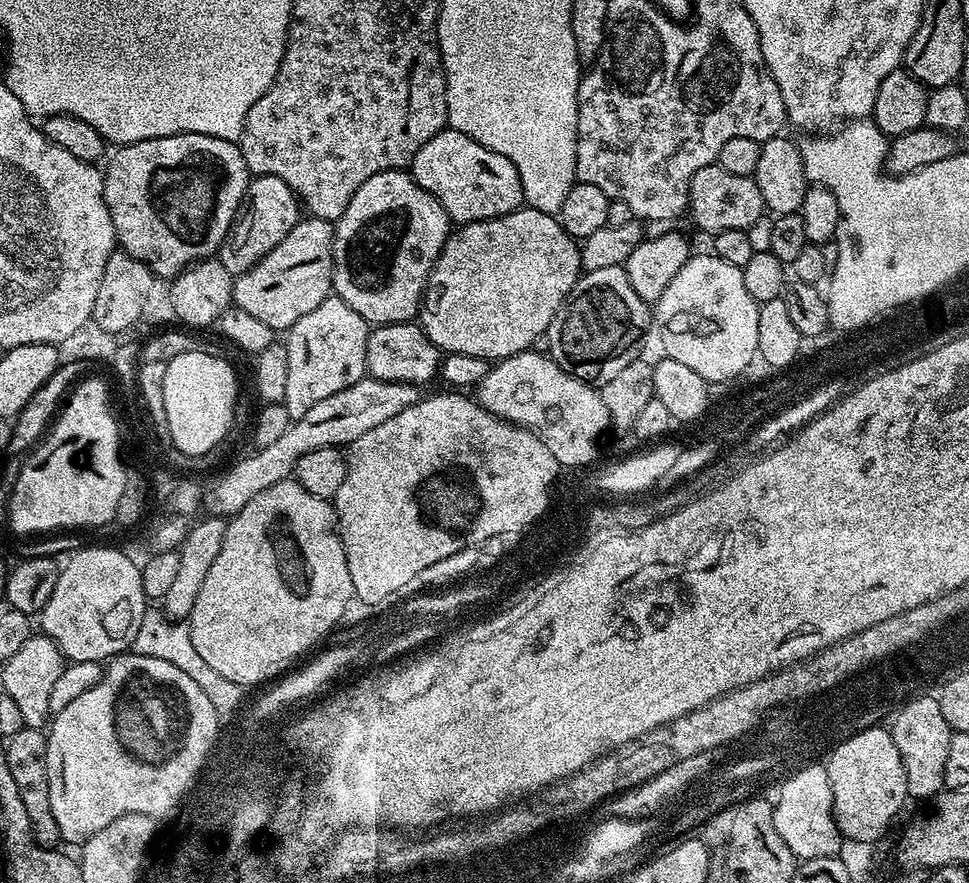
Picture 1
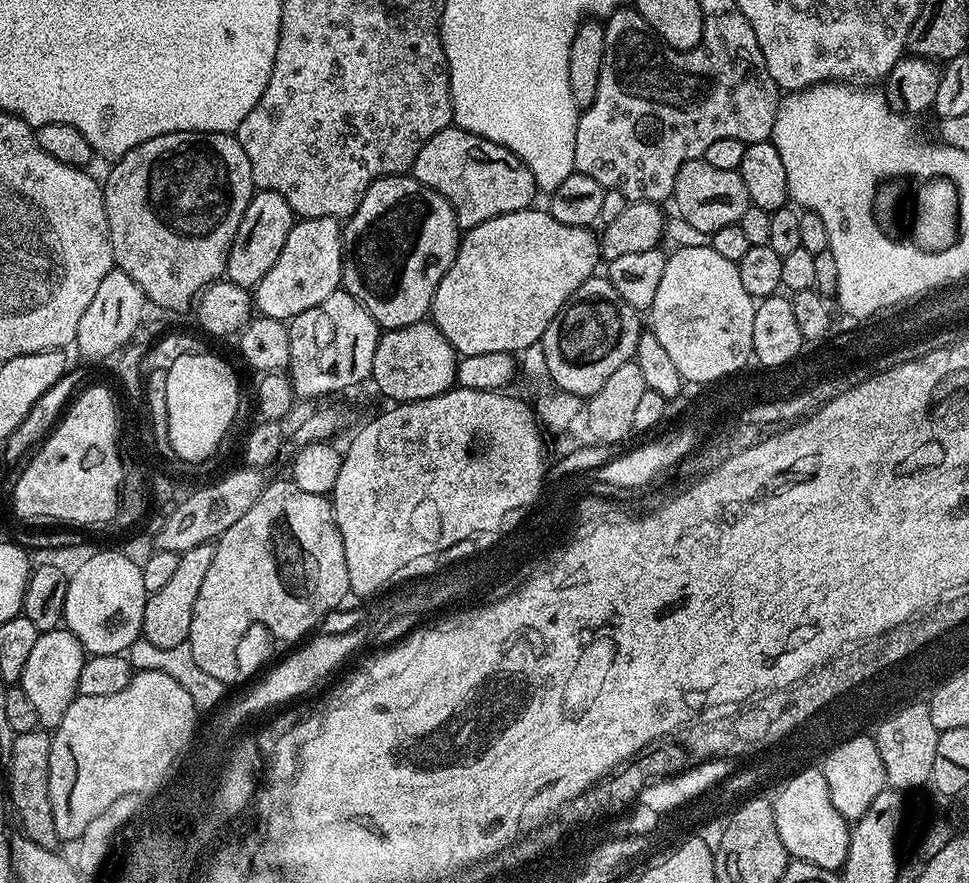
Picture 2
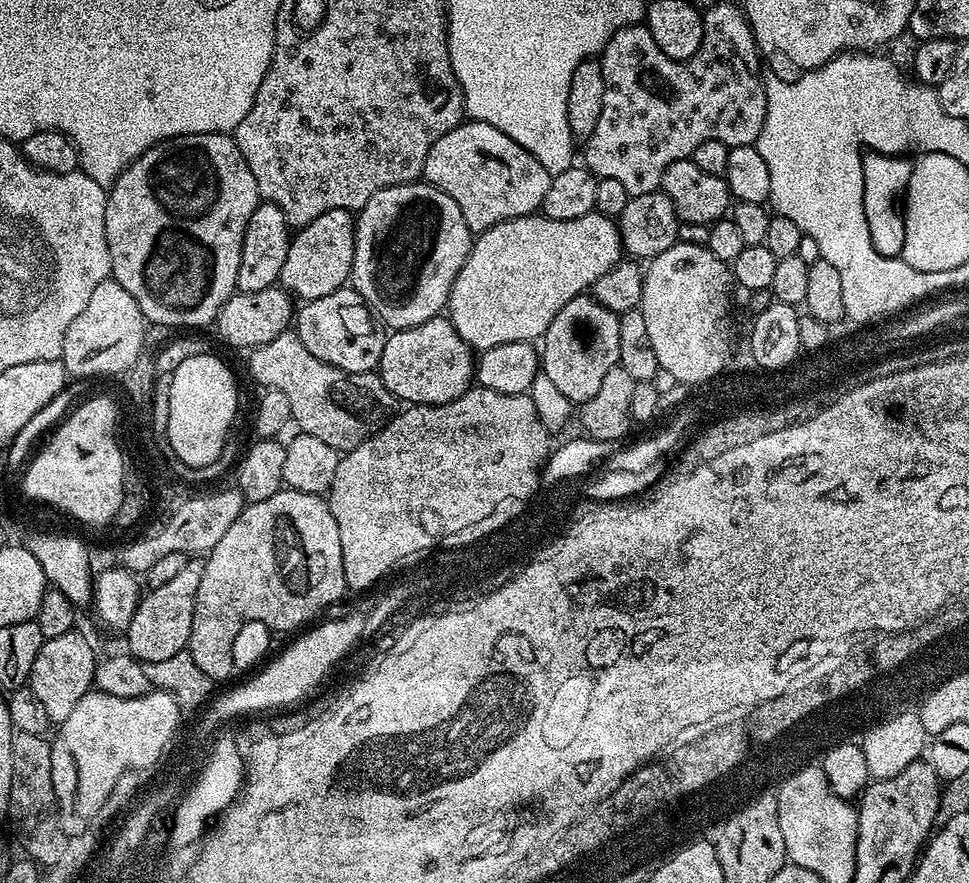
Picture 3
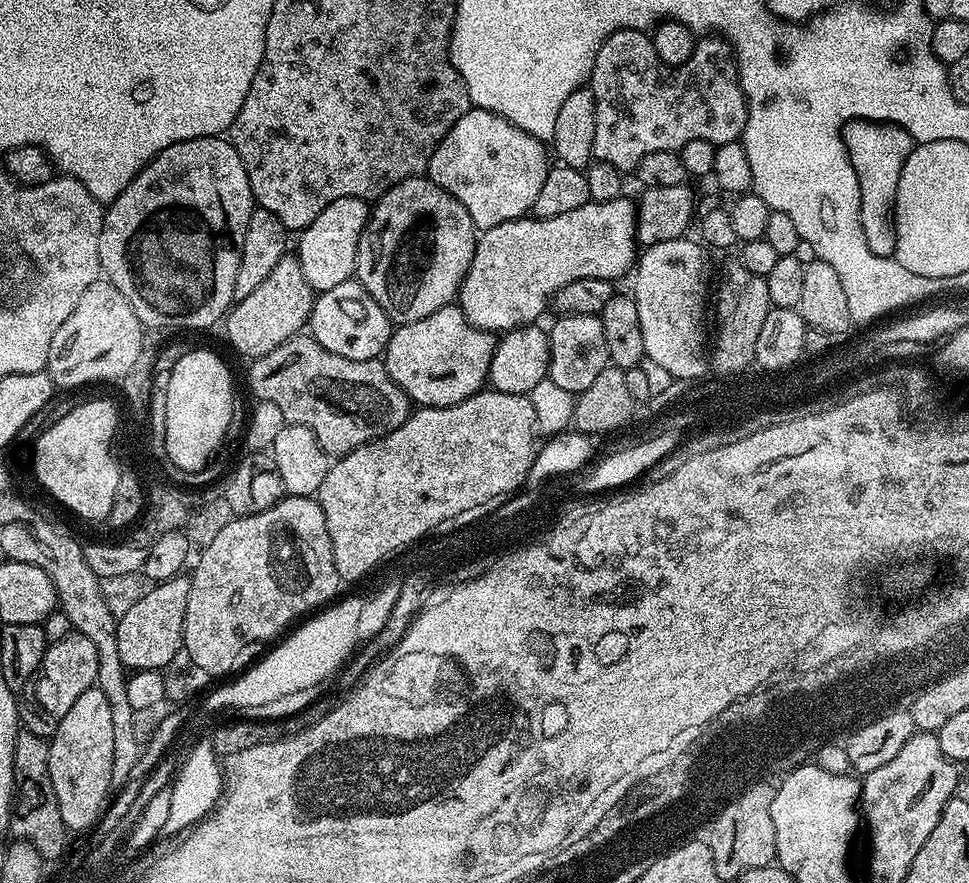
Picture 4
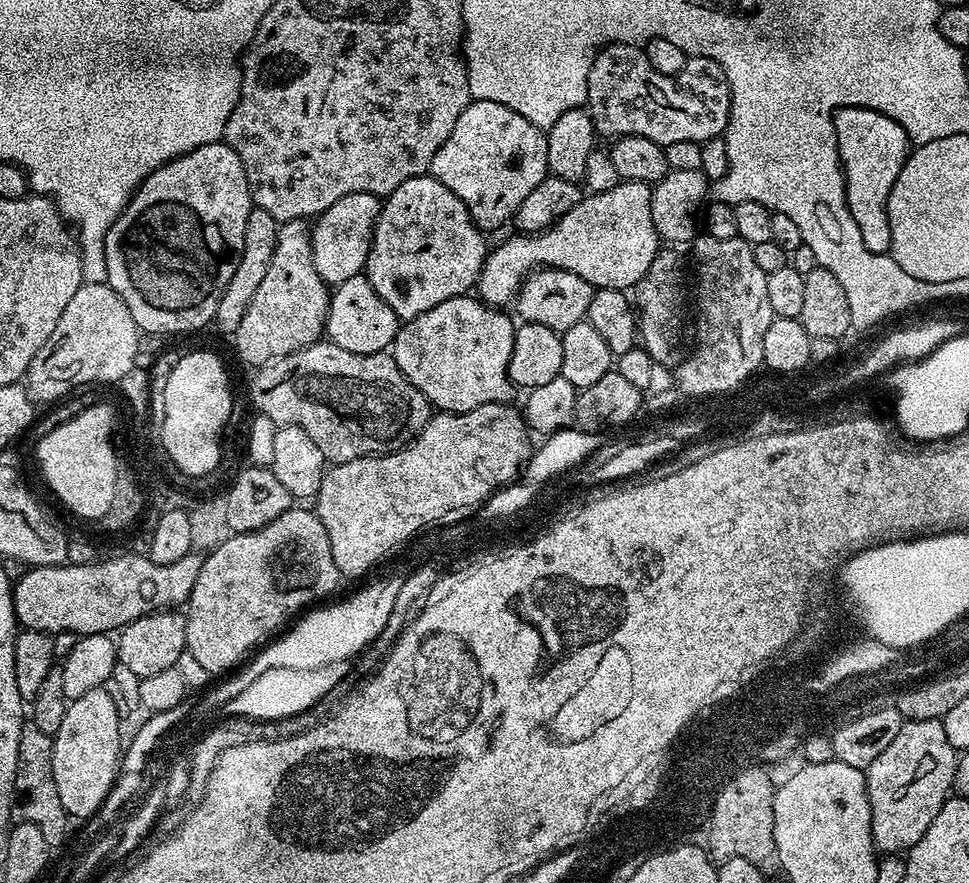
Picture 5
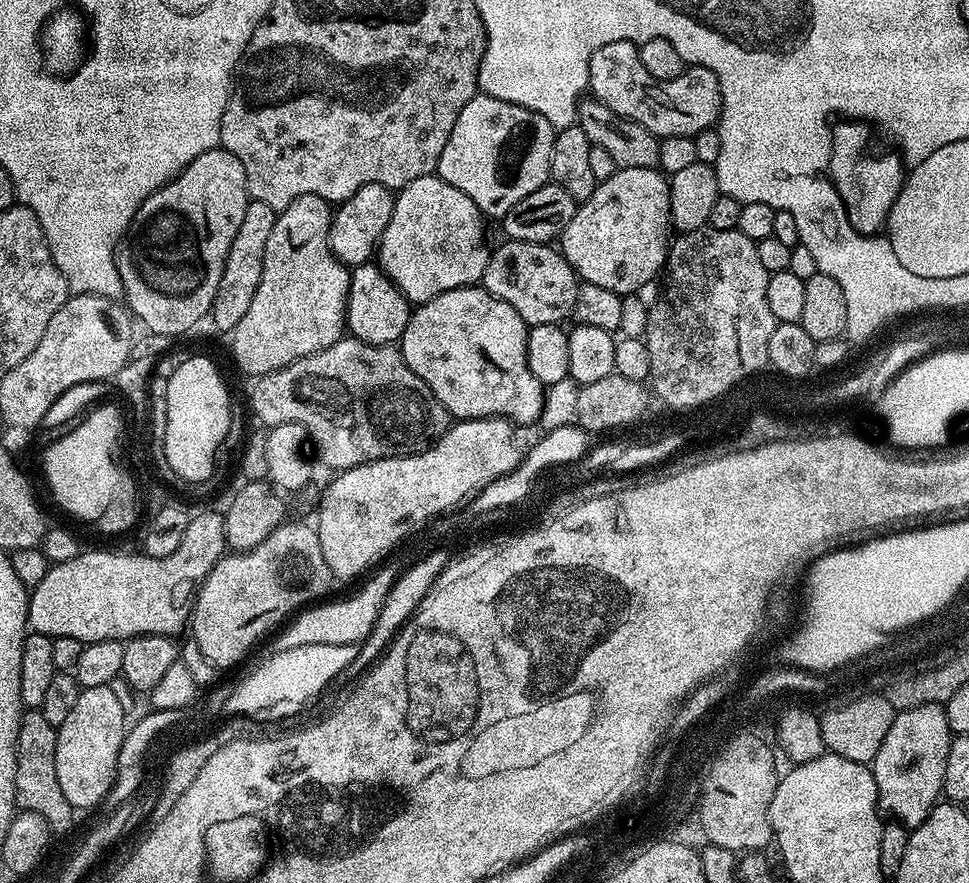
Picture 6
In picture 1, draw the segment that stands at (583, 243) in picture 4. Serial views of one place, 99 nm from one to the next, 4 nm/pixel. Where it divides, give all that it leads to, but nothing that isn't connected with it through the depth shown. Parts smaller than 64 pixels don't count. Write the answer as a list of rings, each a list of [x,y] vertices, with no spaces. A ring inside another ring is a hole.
[[[521,206],[493,220],[459,225],[442,246],[440,257],[428,275],[428,286],[418,313],[426,338],[441,353],[470,354],[489,362],[527,352],[552,325],[564,299],[580,279],[580,244],[562,227],[553,213]]]

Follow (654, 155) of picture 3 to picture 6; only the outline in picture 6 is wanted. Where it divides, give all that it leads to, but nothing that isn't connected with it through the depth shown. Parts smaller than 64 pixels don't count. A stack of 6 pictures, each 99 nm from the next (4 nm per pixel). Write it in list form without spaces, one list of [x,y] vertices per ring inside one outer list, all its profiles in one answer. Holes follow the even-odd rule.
[[[630,40],[606,42],[606,46],[598,46],[598,50],[592,52],[588,71],[588,88],[594,99],[608,106],[610,110],[614,110],[614,114],[630,122],[638,122],[638,126],[650,130],[658,138],[665,136],[696,137],[699,132],[713,127],[719,121],[720,107],[724,101],[718,86],[718,78],[709,68],[688,66],[678,78],[655,80],[646,71],[646,66],[642,66],[639,47]]]

